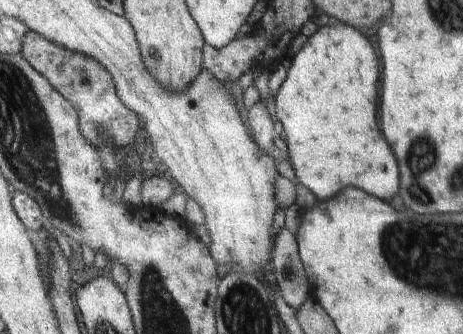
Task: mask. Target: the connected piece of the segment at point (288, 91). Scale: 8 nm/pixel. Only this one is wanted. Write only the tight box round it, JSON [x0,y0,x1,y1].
[275,20,400,203]

